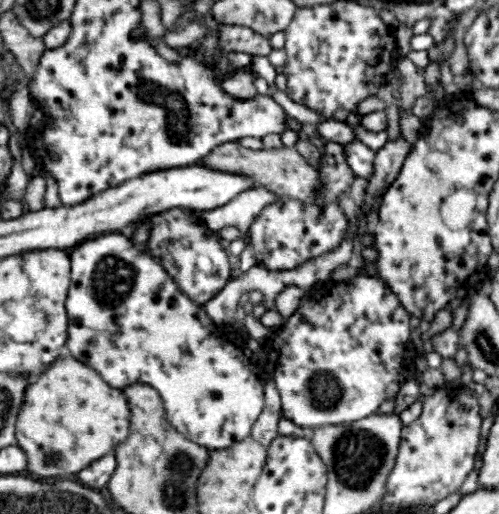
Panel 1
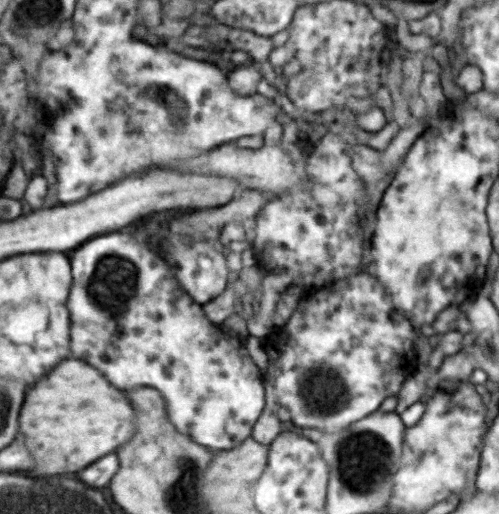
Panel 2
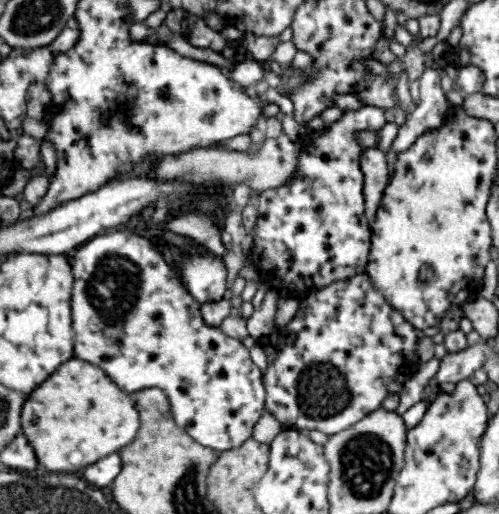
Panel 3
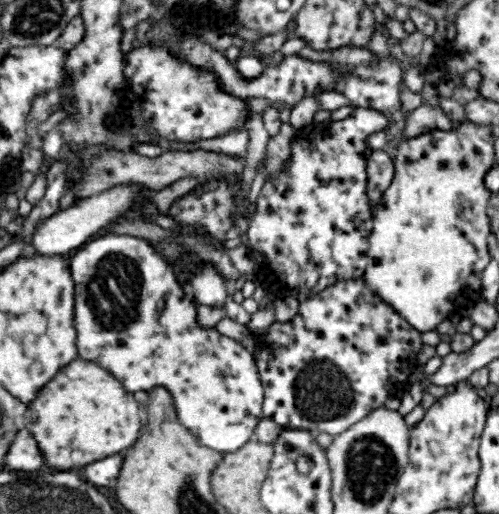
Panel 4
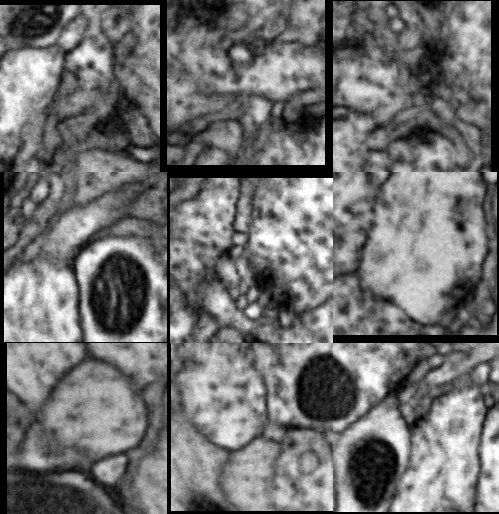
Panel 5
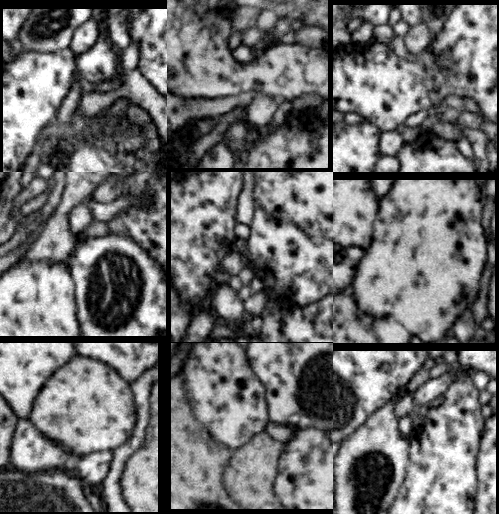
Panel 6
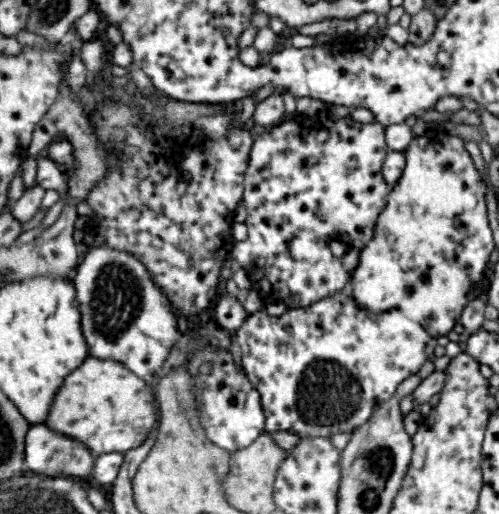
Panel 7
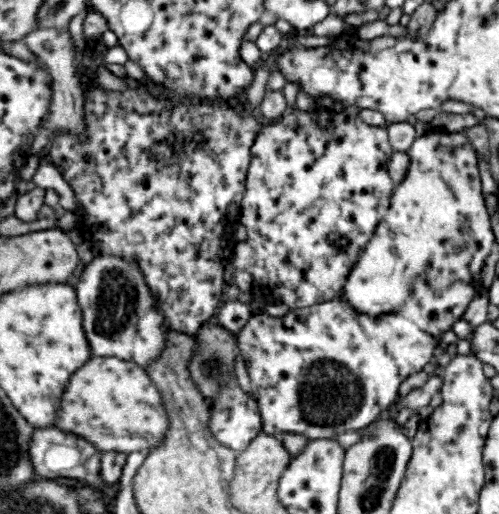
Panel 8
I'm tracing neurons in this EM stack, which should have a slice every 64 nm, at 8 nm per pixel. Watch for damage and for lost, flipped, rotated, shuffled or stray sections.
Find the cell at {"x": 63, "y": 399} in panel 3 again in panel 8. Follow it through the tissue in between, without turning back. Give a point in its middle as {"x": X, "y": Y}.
{"x": 114, "y": 403}

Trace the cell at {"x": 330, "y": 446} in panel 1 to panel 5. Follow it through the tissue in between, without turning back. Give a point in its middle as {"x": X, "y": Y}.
{"x": 370, "y": 459}

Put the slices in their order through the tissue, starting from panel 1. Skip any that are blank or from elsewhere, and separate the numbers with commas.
1, 2, 3, 4, 5, 6, 7, 8

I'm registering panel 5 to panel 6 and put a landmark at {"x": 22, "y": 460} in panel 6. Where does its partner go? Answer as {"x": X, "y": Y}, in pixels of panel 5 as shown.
{"x": 37, "y": 461}

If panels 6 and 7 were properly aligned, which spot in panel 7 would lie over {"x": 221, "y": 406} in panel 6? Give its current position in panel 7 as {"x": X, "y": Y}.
{"x": 217, "y": 412}

